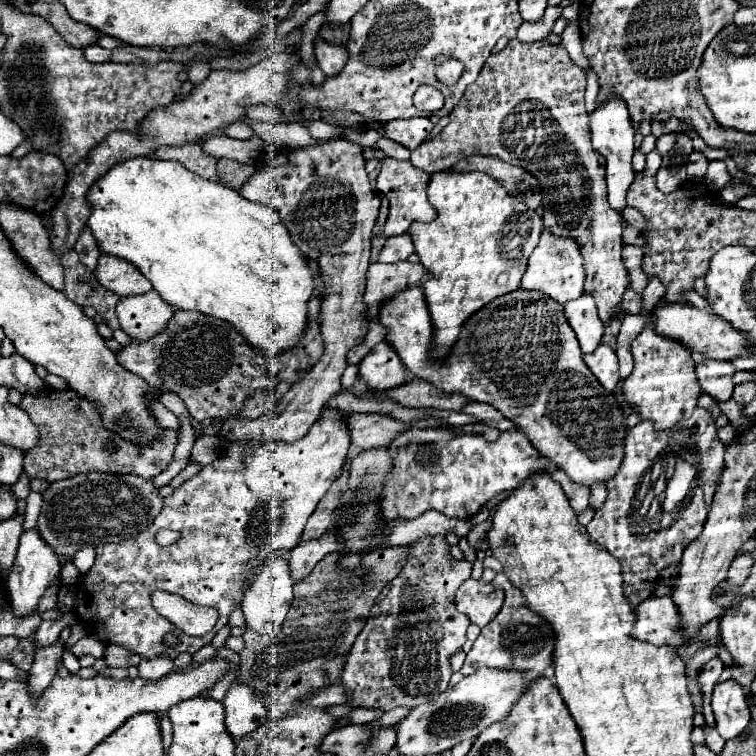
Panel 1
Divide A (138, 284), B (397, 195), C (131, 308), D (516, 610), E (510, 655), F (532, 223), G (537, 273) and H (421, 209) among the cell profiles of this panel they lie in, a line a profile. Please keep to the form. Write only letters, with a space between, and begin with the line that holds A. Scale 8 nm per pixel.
A
B H
C
D E
F
G

